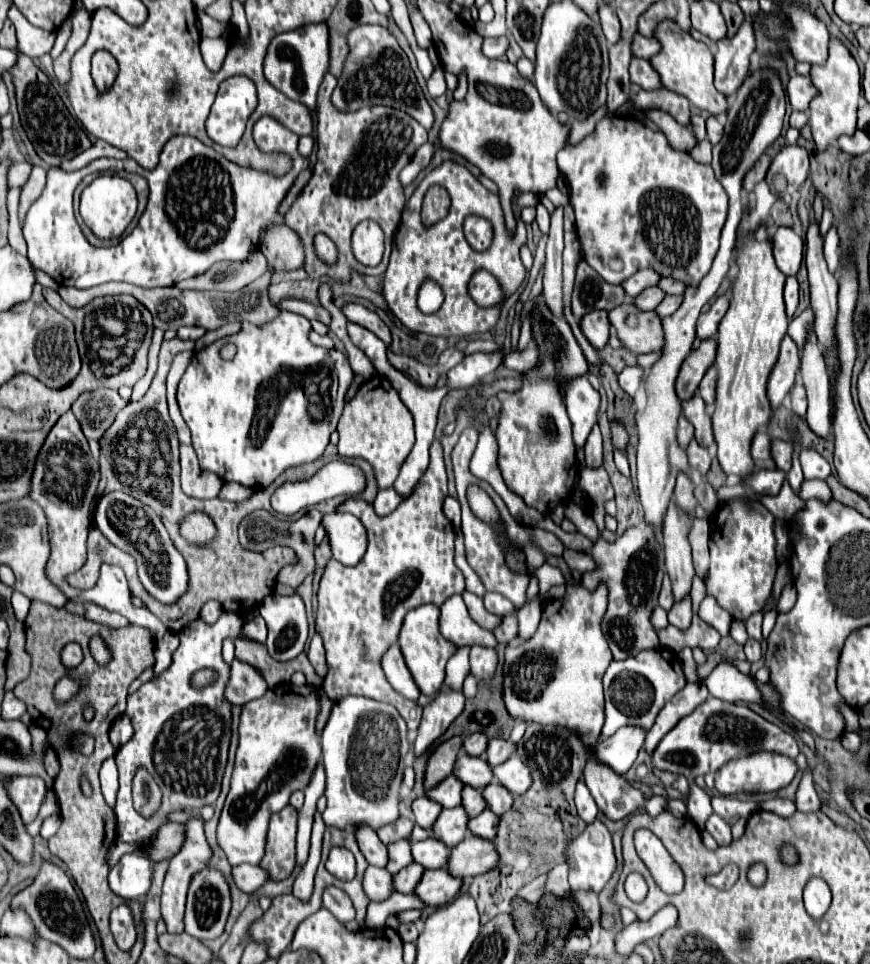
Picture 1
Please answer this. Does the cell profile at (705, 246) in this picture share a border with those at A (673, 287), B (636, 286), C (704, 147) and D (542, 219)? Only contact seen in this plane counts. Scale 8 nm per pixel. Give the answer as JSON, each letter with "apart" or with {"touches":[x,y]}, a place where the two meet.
{"A":{"touches":[677,279]},"B":{"touches":[640,270]},"C":{"touches":[697,161]},"D":"apart"}

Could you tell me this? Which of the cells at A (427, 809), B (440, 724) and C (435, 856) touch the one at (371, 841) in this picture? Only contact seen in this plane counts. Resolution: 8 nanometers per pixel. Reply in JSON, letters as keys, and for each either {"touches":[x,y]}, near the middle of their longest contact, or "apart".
{"A":"apart","B":"apart","C":"apart"}

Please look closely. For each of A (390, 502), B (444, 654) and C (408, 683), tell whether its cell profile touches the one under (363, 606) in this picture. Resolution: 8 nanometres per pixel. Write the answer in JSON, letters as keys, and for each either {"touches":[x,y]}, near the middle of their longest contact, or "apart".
{"A":{"touches":[385,515]},"B":{"touches":[412,610]},"C":{"touches":[389,681]}}

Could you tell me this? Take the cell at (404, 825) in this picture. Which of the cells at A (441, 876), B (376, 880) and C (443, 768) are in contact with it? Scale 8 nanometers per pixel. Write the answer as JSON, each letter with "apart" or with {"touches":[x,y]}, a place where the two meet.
{"A":"apart","B":"apart","C":"apart"}

